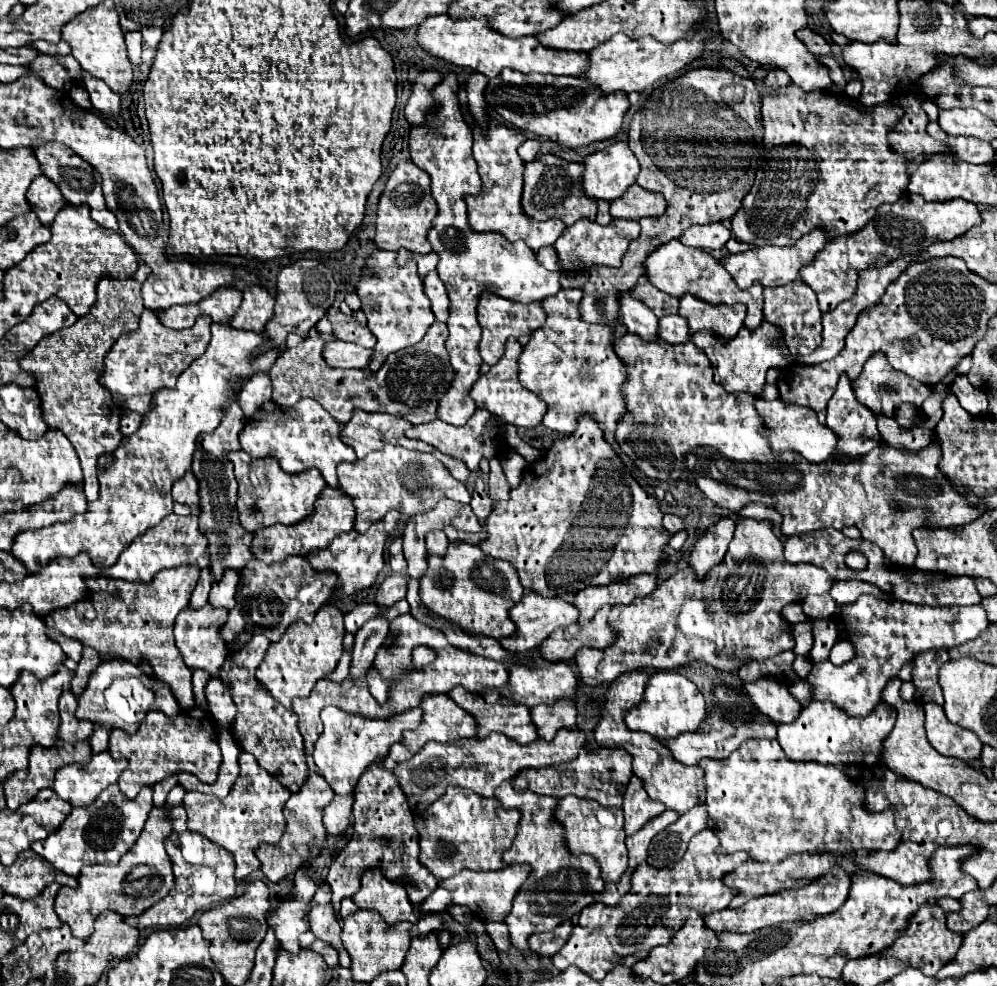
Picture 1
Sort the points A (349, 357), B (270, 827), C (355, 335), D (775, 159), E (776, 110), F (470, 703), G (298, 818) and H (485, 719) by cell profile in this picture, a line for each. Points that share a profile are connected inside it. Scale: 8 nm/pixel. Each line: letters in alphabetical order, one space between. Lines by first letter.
A
B
C
D E
F H
G

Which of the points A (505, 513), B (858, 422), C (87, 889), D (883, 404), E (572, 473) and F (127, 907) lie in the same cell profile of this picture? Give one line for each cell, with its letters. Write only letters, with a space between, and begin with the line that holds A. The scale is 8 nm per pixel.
A E
B
C F
D

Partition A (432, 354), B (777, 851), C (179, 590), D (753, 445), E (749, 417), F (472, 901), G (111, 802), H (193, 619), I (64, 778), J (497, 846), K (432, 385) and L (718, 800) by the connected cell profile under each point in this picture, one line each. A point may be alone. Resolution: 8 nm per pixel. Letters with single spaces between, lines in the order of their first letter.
A K
B L
C
D E
F
G
H
I
J

